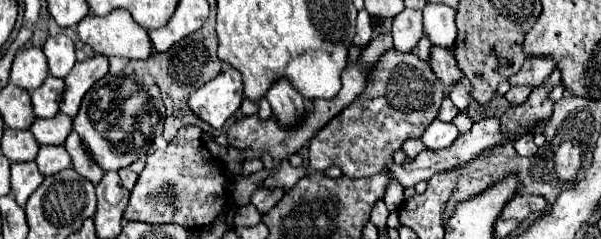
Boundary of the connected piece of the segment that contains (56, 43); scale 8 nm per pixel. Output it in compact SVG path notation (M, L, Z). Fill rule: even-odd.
M59 34L55 38L49 38L43 46L43 52L49 60L49 72L55 78L65 78L75 66L75 44L69 36Z

